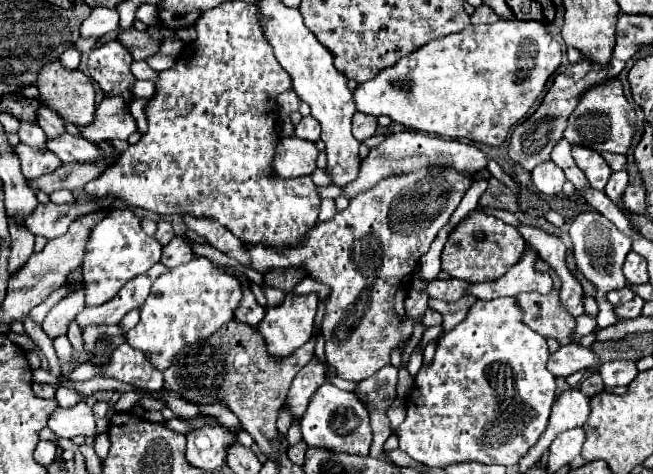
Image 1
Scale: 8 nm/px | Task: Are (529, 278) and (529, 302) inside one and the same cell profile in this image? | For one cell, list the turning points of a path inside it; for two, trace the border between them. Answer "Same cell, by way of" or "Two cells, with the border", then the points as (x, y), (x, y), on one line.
Two cells, with the border (514, 296), (524, 292), (539, 292), (542, 294), (551, 292), (554, 281), (550, 273), (540, 272), (536, 268), (538, 257)

